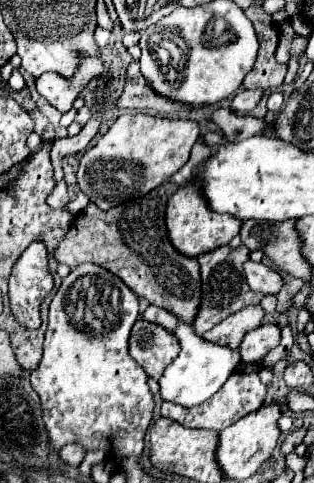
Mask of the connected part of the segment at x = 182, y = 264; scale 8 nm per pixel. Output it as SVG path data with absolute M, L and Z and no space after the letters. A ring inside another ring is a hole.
M161 186L137 200L119 204L109 212L99 210L91 202L81 214L75 216L65 240L61 240L55 250L55 258L59 264L67 264L71 268L95 262L119 276L139 298L145 298L149 304L163 306L191 324L201 302L199 264L197 258L181 256L181 252L169 244L165 228L167 198L167 190Z

